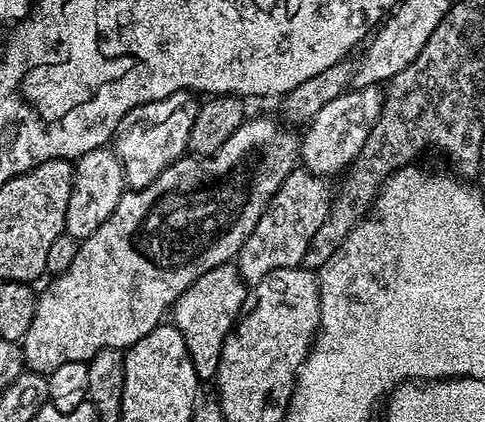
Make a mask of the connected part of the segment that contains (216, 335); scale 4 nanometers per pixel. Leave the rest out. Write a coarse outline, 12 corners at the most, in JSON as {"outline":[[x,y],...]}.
{"outline":[[229,261],[175,301],[200,383],[243,313],[248,283]]}

